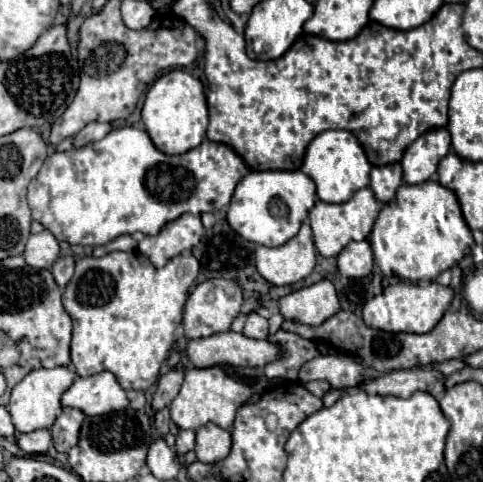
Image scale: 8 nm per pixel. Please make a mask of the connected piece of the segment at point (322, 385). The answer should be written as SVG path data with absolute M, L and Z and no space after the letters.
M308 381L308 383L304 383L304 387L306 387L312 395L322 397L322 395L330 389L330 383L328 383L328 381Z

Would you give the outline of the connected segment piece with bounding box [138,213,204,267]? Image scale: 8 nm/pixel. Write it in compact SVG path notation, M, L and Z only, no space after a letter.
M184 213L176 221L164 225L158 235L144 237L138 243L138 251L146 255L154 267L164 267L168 259L196 247L202 235L204 235L204 225L200 217Z

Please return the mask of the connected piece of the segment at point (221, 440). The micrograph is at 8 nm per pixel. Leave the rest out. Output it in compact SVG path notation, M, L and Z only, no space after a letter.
M206 423L196 431L196 449L194 451L202 463L216 463L216 461L228 457L230 445L232 445L230 431L218 427L214 423Z

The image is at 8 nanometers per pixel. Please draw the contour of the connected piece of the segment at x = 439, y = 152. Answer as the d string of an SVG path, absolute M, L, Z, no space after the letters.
M444 127L420 135L420 139L406 149L400 161L404 169L404 181L410 185L428 181L436 173L440 159L450 153L450 147L452 137Z

